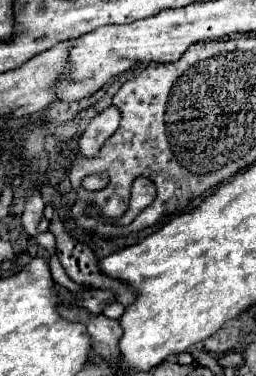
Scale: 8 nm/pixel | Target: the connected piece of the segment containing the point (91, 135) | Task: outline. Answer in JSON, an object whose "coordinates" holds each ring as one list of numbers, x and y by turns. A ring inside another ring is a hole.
{"coordinates":[[109,106,107,110,93,116,83,136,79,138,79,152,83,156,95,156,103,146,103,142,117,130,119,120,121,120,121,114,115,106]]}

